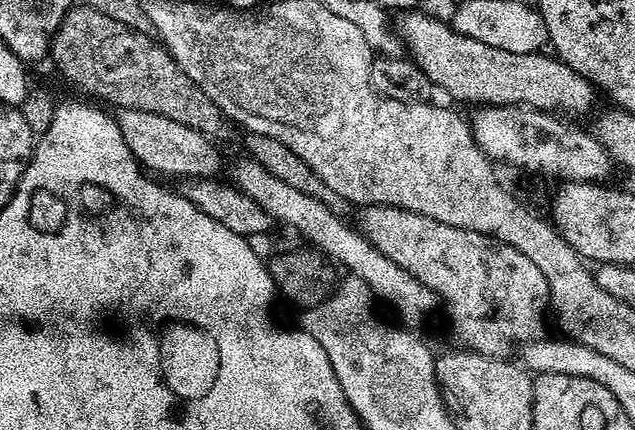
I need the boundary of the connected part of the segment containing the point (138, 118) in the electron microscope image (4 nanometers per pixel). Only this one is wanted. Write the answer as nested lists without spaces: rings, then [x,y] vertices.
[[[136,108],[116,109],[114,116],[127,147],[143,168],[176,175],[178,179],[216,177],[219,174],[222,165],[219,146],[192,127],[186,127],[156,112],[138,111]]]

